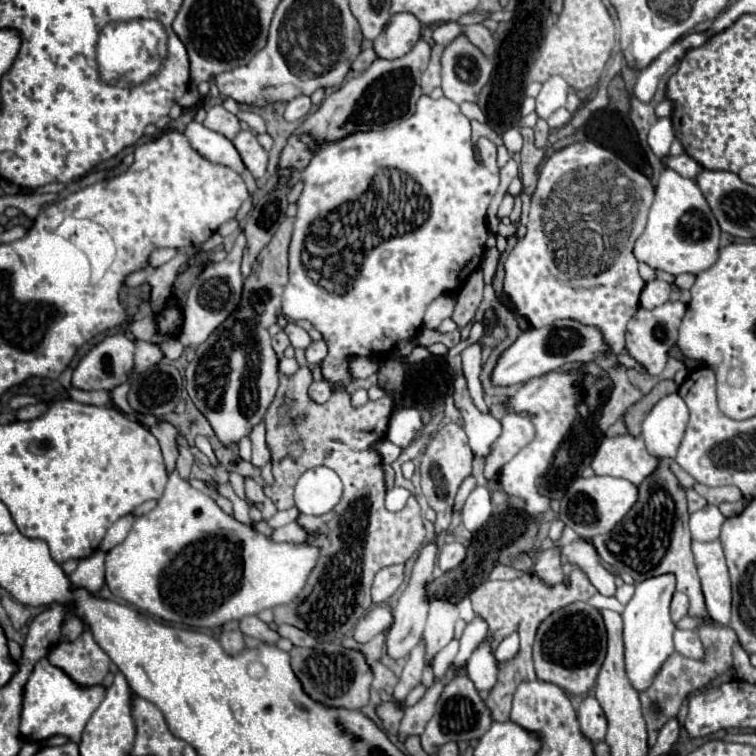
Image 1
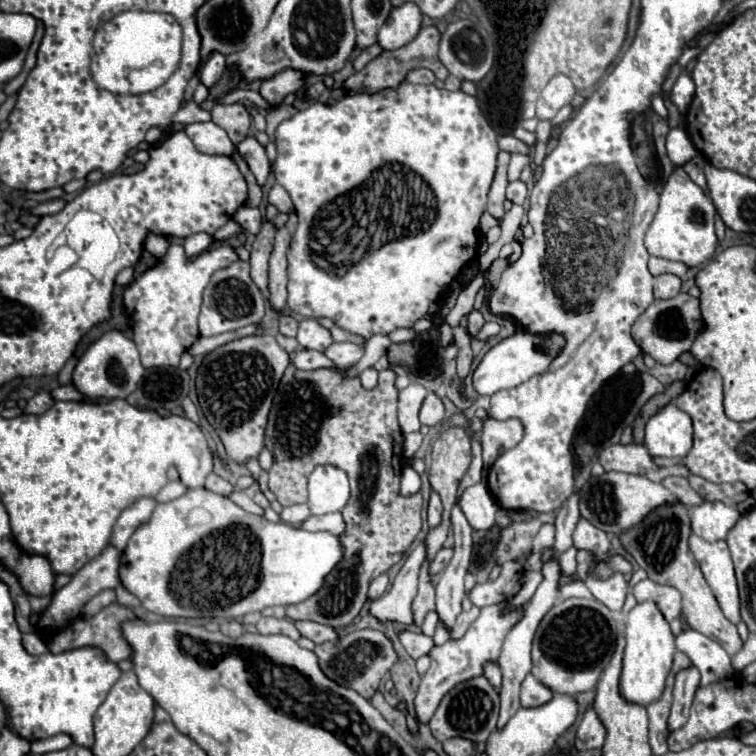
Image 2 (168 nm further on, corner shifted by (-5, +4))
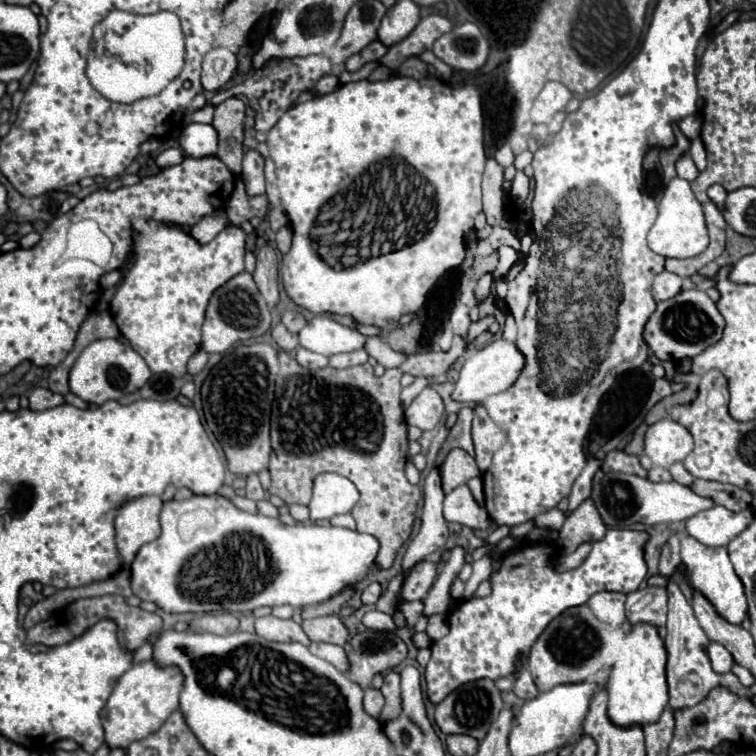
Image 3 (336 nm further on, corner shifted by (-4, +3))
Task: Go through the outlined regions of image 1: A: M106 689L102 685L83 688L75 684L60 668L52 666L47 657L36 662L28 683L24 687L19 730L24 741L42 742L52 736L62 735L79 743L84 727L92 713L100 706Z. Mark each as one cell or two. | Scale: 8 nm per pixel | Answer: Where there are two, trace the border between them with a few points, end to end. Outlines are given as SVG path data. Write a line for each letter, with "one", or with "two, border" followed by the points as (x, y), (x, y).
A: one

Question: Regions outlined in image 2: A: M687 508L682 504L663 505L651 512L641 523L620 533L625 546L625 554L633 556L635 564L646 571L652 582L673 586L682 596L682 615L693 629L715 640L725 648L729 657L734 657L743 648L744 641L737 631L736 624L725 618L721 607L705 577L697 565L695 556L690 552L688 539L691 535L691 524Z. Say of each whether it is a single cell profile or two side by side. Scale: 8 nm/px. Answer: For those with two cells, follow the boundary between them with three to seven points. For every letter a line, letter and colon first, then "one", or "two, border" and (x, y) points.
A: one

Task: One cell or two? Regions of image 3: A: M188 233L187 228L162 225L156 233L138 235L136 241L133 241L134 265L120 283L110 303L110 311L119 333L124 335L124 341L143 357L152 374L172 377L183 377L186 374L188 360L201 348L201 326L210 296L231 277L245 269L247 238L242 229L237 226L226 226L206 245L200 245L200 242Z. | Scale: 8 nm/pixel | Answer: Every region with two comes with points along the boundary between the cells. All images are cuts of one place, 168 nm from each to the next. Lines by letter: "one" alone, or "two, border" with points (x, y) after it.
A: one

